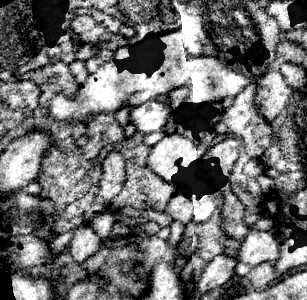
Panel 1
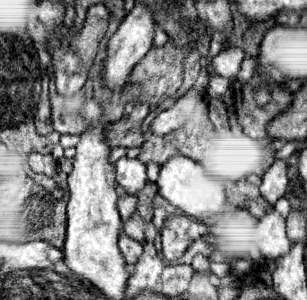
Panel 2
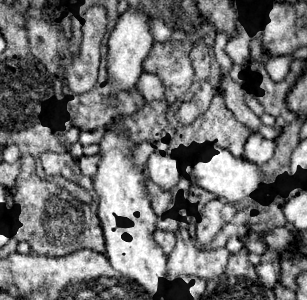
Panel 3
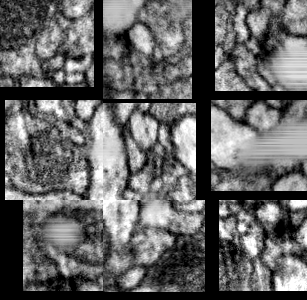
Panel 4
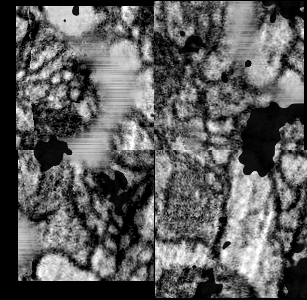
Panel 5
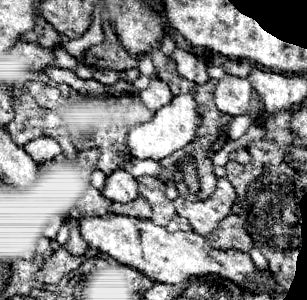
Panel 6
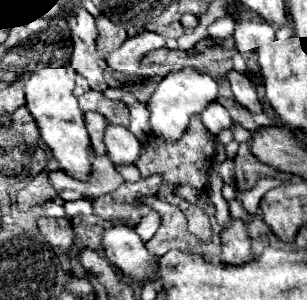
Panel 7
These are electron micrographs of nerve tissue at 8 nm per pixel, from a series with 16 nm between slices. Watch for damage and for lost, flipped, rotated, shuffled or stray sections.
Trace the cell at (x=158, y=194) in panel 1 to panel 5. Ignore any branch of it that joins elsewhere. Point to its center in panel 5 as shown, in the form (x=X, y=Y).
(x=63, y=231)

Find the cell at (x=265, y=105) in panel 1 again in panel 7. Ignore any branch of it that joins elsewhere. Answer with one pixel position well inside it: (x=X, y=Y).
(x=111, y=36)

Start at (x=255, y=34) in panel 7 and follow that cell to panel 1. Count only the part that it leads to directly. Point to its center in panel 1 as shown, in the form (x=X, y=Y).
(x=257, y=248)

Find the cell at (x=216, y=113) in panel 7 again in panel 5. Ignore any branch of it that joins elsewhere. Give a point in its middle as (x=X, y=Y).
(x=104, y=264)

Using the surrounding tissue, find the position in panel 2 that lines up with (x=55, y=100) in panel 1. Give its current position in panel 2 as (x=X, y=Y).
(x=82, y=108)

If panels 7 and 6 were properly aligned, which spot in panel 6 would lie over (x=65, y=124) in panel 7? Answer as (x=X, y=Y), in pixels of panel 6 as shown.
(x=135, y=239)

